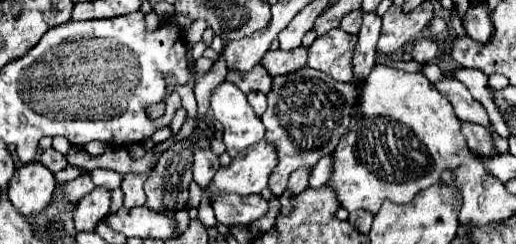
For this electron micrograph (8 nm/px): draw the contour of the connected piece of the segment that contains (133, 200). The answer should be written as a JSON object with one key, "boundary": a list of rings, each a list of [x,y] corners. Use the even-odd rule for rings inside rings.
{"boundary":[[[151,171],[145,173],[145,175],[139,175],[137,179],[125,179],[125,181],[123,181],[121,189],[123,189],[123,206],[125,208],[131,209],[145,204],[145,191],[143,185],[150,173]]]}

